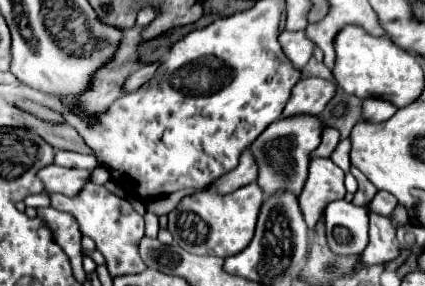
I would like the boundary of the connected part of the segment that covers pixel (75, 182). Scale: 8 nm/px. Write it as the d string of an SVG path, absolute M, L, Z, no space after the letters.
M47 165L39 171L39 179L43 181L45 193L63 193L67 197L79 193L83 183L89 181L91 171L79 171L79 169L67 169L59 165Z

